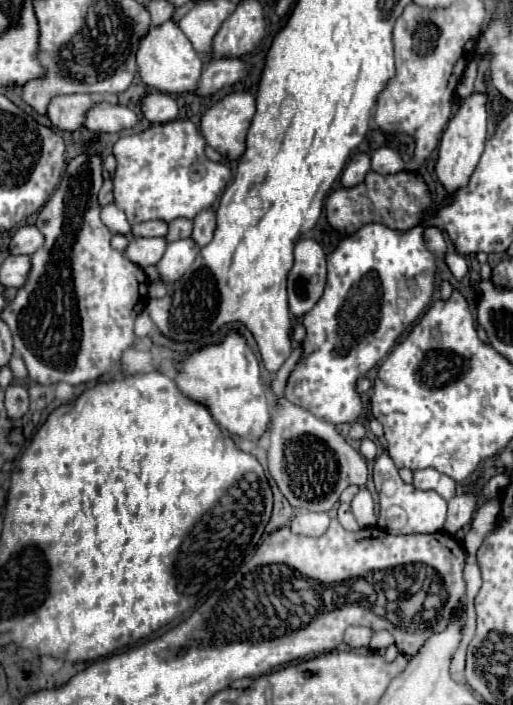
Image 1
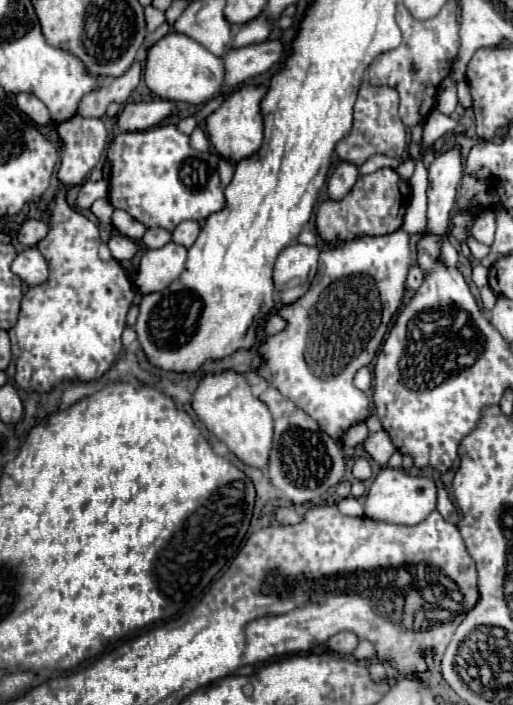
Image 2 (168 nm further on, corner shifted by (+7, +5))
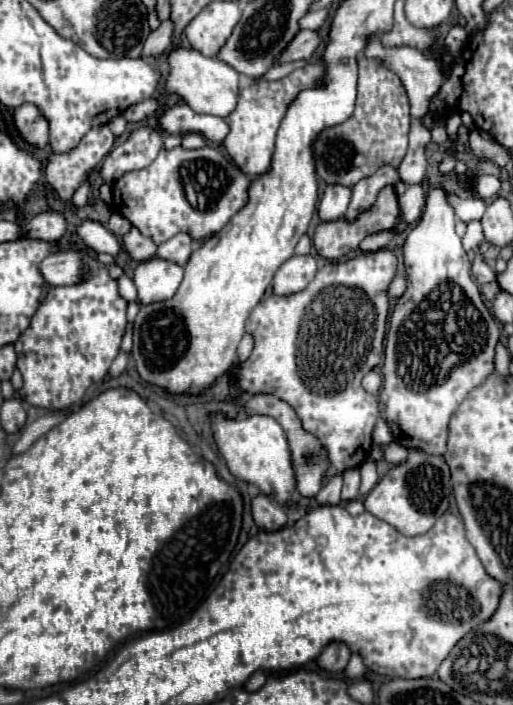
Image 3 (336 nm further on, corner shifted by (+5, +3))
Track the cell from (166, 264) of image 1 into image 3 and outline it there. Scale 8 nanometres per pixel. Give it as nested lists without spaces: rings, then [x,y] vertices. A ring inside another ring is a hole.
[[[150,258],[138,264],[134,270],[134,284],[138,288],[138,302],[152,304],[168,300],[176,294],[184,276],[184,266],[164,260],[164,258]]]

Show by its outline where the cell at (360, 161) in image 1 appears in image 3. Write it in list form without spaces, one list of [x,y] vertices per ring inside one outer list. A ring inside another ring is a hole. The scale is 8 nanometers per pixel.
[[[330,184],[324,190],[324,196],[320,200],[320,218],[322,220],[336,220],[342,218],[348,210],[350,204],[350,196],[352,196],[352,188],[342,186],[342,184]]]

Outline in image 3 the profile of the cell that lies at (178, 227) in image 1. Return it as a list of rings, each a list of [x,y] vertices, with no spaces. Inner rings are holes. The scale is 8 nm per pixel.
[[[132,228],[130,234],[126,234],[122,238],[122,244],[124,244],[124,248],[128,250],[128,254],[136,262],[144,262],[146,258],[152,258],[156,254],[156,250],[158,250],[158,244],[152,238],[142,236],[136,228]]]

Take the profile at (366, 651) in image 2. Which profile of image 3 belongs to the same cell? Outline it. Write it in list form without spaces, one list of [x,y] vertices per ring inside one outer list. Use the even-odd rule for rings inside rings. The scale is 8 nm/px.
[[[352,654],[348,666],[346,666],[346,676],[348,678],[360,678],[364,672],[366,672],[366,666],[364,666],[364,658],[360,654]]]

